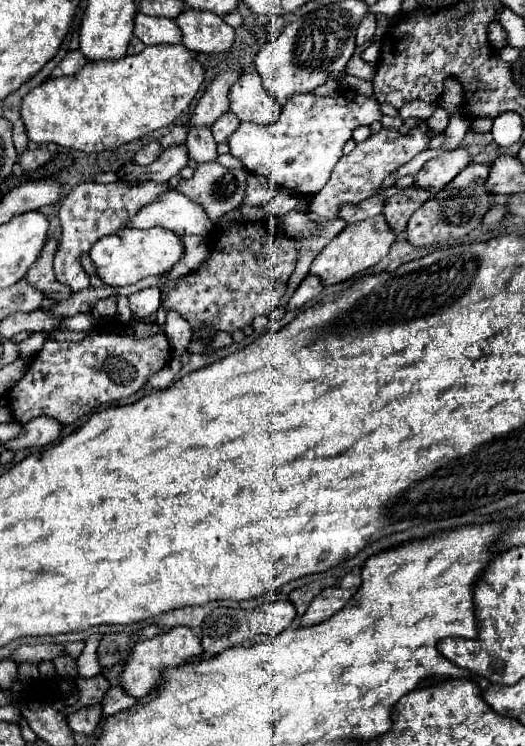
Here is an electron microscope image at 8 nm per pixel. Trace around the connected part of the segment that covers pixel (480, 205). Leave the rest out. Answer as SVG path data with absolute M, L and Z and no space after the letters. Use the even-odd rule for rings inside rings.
M475 185L475 187L467 187L465 191L451 191L449 187L443 187L439 191L431 193L431 199L427 203L423 203L409 219L409 225L405 229L407 241L411 245L433 245L439 241L445 241L449 237L463 237L467 233L471 233L473 229L477 229L485 217L485 213L493 207L491 199L489 199L489 191L483 185Z

